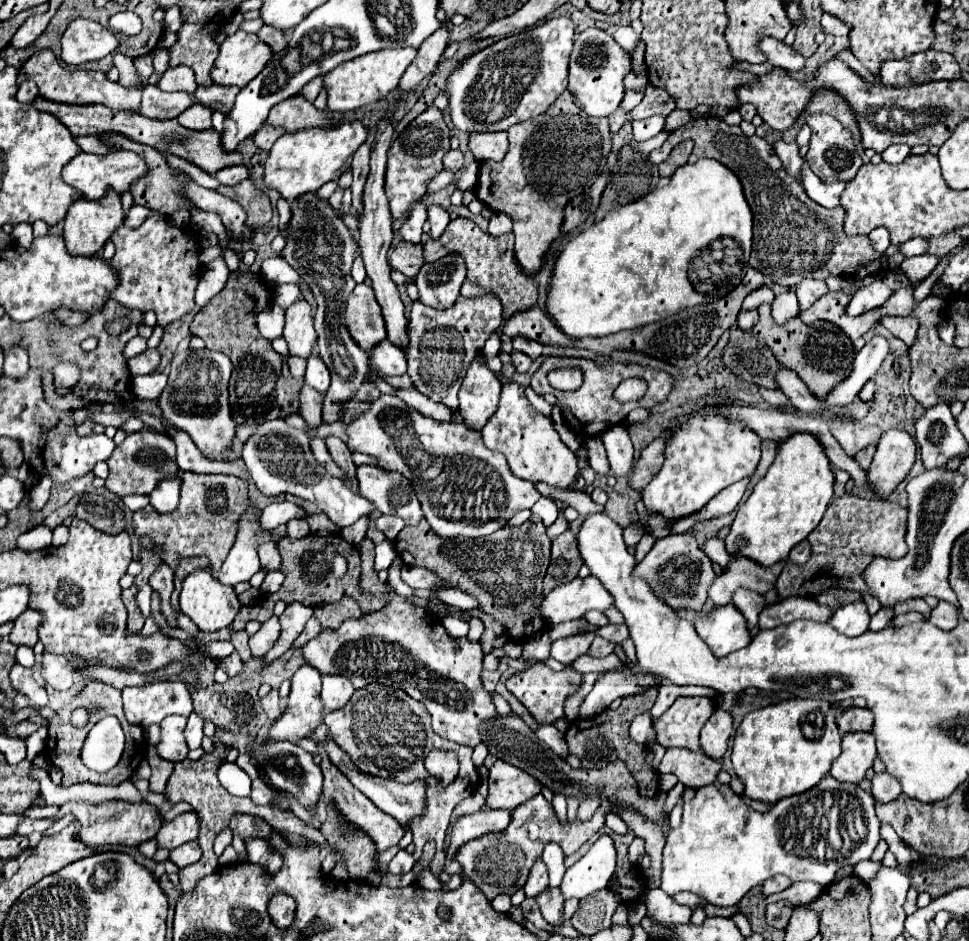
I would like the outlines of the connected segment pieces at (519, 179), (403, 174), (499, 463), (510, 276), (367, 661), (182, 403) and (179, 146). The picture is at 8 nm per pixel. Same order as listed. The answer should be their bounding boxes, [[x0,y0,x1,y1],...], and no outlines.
[[476,90,610,274],[386,104,450,220],[338,394,540,536],[423,216,538,318],[302,596,498,748],[158,348,236,462],[32,96,242,174]]

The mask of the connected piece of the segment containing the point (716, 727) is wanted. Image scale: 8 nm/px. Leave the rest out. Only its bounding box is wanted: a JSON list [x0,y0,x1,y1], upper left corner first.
[700,708,734,760]

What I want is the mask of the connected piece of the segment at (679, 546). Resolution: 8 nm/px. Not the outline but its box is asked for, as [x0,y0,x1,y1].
[632,534,716,612]

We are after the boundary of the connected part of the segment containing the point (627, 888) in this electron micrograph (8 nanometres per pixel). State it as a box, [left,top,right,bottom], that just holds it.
[566,826,648,906]

